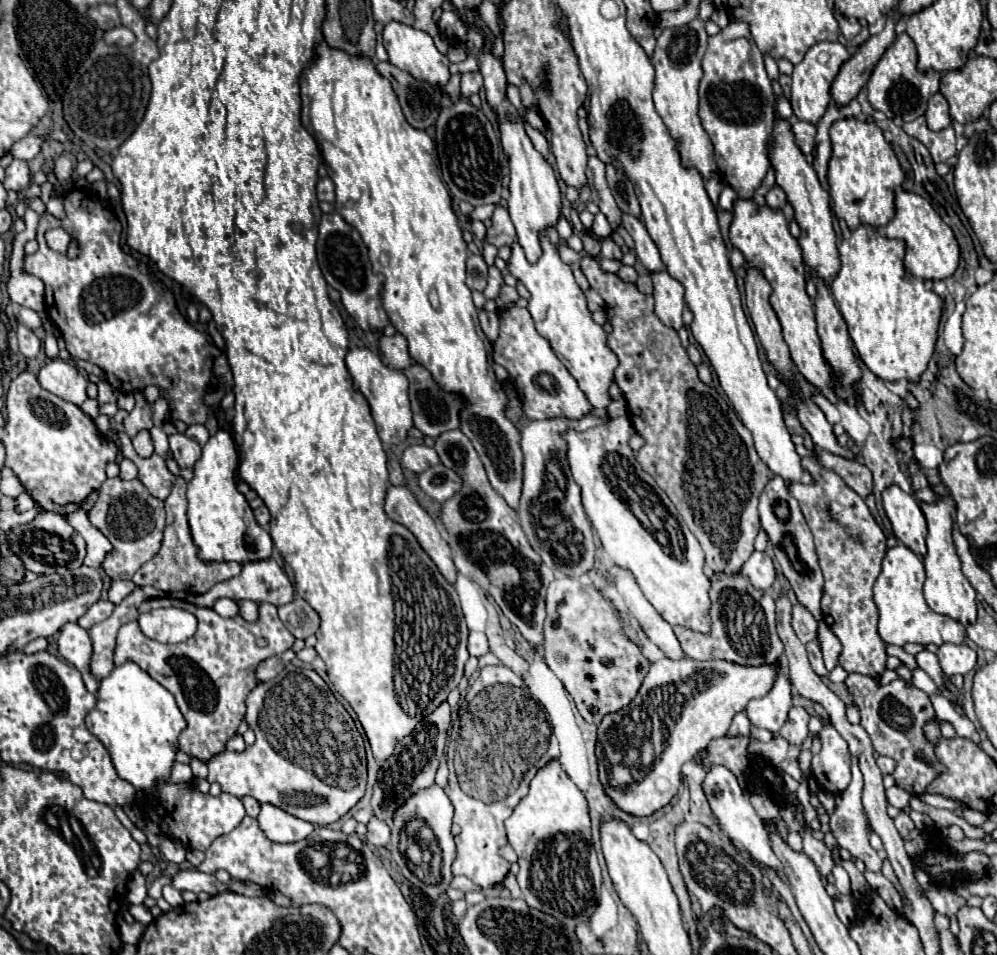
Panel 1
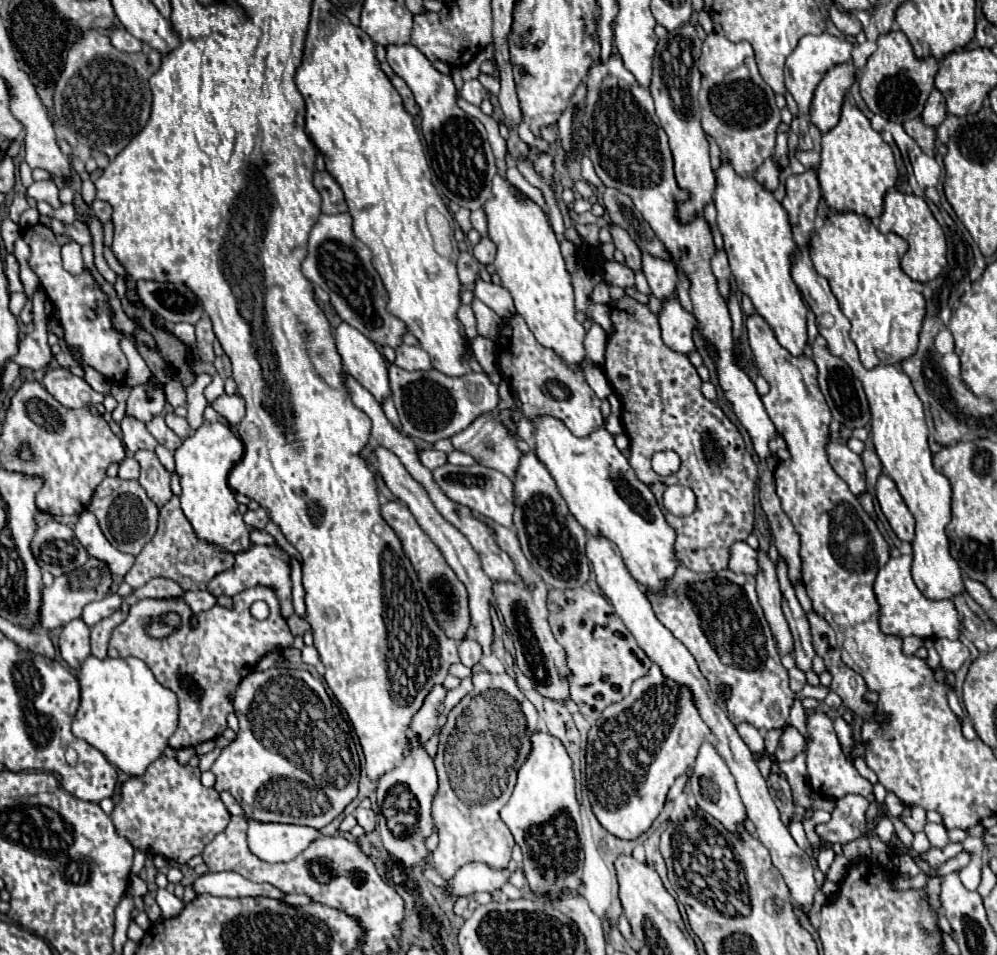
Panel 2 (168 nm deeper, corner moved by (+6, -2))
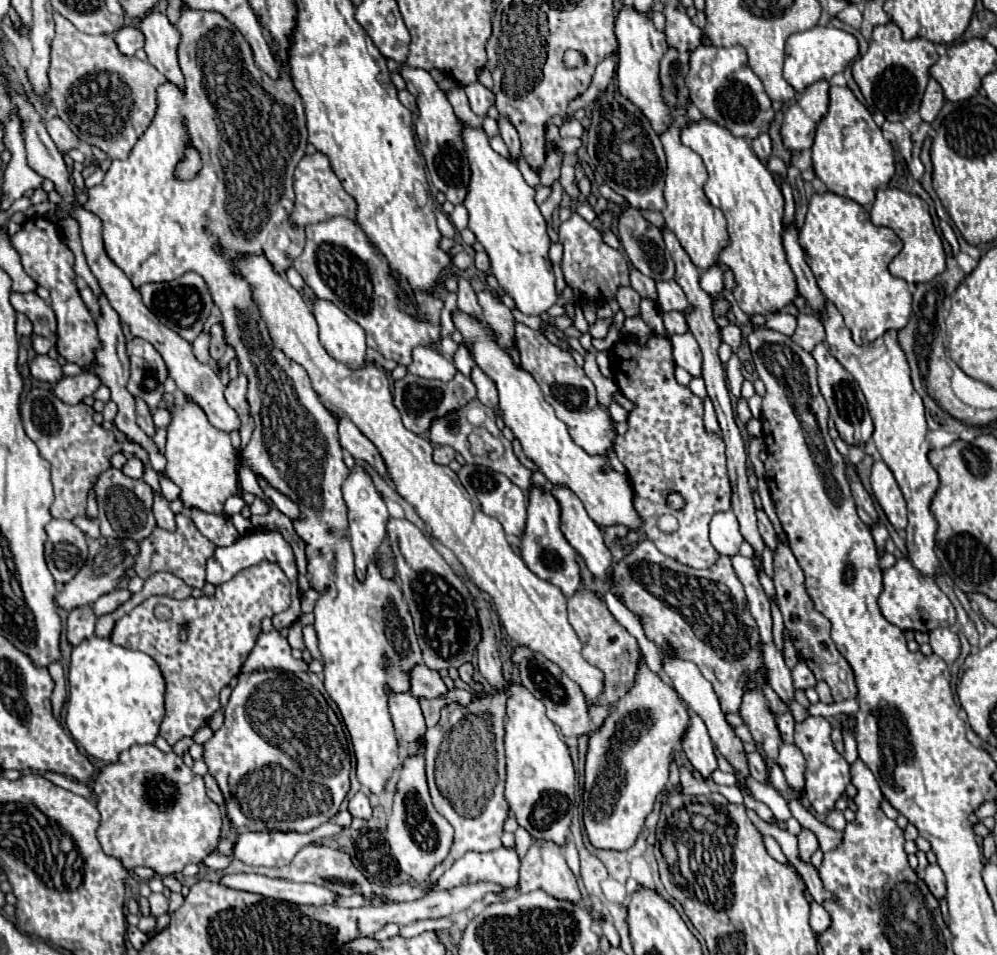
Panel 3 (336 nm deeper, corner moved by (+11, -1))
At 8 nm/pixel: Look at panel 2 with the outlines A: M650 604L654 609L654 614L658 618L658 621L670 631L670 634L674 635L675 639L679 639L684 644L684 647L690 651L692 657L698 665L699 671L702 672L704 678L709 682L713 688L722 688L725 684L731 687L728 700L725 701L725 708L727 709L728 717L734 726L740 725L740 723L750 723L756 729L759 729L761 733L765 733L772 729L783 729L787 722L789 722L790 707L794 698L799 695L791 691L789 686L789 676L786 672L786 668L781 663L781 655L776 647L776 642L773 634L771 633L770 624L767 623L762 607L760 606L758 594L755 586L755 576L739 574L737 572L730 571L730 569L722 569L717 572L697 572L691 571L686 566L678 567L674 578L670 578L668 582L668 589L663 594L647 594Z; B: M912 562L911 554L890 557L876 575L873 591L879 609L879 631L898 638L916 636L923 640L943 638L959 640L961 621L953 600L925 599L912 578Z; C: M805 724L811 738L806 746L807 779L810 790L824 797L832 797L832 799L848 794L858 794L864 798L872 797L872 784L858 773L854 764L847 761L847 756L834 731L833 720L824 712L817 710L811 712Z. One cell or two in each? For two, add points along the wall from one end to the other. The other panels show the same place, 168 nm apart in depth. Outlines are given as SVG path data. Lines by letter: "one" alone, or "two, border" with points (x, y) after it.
A: one
B: one
C: one

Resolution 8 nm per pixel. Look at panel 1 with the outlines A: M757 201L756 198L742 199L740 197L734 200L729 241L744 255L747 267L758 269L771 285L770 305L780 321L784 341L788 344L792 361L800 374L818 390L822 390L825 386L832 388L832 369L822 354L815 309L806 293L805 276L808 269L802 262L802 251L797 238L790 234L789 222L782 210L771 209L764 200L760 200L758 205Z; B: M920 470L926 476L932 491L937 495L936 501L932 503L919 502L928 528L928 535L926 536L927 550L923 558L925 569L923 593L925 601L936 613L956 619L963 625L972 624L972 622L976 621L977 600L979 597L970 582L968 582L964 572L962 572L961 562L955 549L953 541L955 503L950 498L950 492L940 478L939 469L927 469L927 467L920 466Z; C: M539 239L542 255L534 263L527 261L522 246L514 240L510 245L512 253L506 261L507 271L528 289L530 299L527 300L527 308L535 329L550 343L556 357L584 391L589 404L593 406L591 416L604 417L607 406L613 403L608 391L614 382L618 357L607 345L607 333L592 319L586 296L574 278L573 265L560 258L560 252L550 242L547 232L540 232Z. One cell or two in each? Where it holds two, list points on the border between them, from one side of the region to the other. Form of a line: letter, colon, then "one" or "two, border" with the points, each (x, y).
A: one
B: one
C: one

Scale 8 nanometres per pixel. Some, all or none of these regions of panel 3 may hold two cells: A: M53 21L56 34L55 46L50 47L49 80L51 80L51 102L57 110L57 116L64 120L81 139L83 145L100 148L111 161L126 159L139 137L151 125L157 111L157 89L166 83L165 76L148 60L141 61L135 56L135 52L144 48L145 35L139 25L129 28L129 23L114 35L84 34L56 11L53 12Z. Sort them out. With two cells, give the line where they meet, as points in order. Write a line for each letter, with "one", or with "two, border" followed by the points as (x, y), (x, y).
A: two, border (114, 35), (113, 39), (118, 48), (126, 55), (134, 55)

